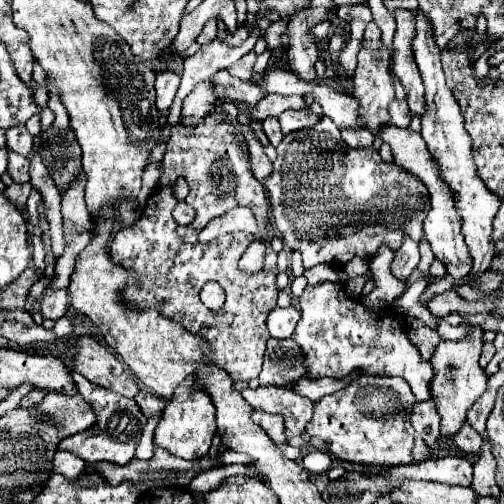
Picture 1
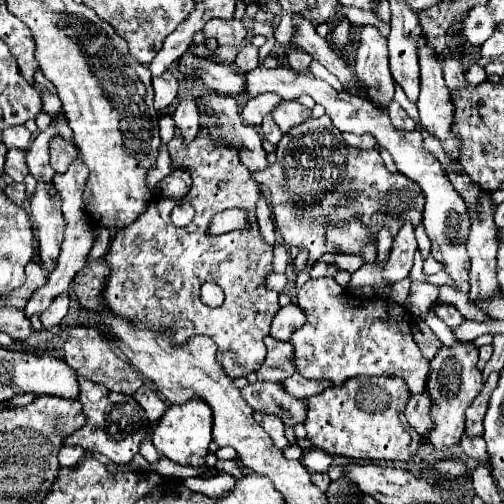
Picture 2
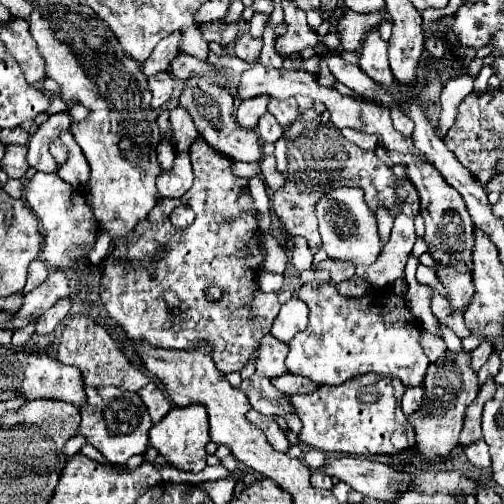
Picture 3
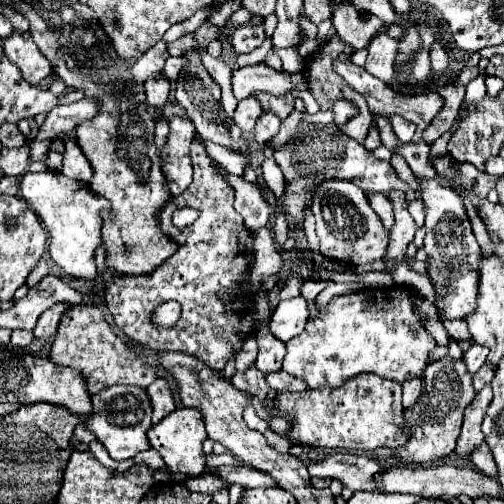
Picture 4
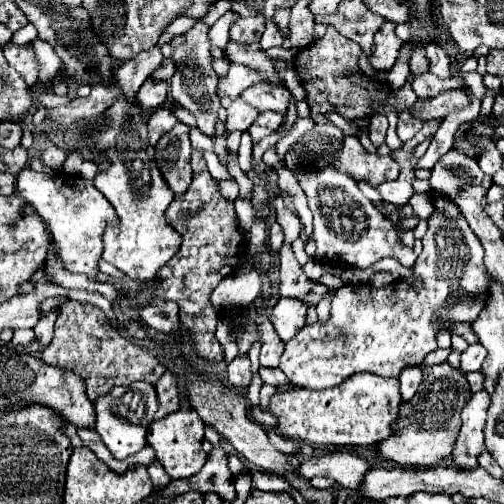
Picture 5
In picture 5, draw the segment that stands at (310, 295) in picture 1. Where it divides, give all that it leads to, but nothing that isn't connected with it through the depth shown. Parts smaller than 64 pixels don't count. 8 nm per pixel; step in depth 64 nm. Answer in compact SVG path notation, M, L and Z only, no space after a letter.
M428 192L428 196L432 198L432 204L434 204L434 212L432 216L428 218L428 232L424 234L422 238L422 244L424 244L424 250L416 262L416 266L412 268L416 276L422 278L422 284L416 284L416 282L392 282L388 286L382 288L372 287L370 284L358 284L358 286L342 286L338 288L338 292L334 294L332 298L332 310L330 310L330 318L326 322L316 322L316 324L308 324L304 326L292 340L286 342L286 350L280 358L280 370L288 376L288 380L294 384L294 386L300 386L300 388L312 388L312 390L324 390L324 388L332 388L332 386L338 386L342 384L348 376L352 374L358 374L358 372L372 372L372 374L378 374L378 376L384 376L384 378L398 378L400 372L408 366L420 366L424 356L432 350L436 350L436 332L442 328L448 328L452 322L472 322L484 308L484 296L486 296L486 290L488 290L488 272L484 268L484 254L482 254L482 244L480 240L476 240L476 234L470 230L468 222L464 220L464 216L460 216L460 210L456 208L456 204L452 204L452 200L448 200L448 196L440 196L440 192Z

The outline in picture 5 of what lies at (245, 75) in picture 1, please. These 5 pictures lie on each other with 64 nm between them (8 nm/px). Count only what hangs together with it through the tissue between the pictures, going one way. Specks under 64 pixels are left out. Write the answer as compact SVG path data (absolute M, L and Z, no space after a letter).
M264 16L240 18L230 28L230 40L240 40L240 44L252 44L252 40L260 42L264 28L266 28L266 18Z

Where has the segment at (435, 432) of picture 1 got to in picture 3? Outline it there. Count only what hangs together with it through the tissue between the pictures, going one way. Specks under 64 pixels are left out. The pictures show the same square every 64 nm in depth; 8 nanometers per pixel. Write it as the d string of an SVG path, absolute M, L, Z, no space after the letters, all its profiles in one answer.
M418 386L418 388L406 388L406 394L402 398L402 412L406 416L414 414L422 406L422 400L424 400L424 388L422 386Z

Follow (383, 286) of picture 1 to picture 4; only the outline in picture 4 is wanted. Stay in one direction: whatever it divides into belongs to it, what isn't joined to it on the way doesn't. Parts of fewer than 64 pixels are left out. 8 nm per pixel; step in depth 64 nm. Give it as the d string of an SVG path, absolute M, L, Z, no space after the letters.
M370 193L367 197L384 227L390 230L395 221L392 203L380 193Z

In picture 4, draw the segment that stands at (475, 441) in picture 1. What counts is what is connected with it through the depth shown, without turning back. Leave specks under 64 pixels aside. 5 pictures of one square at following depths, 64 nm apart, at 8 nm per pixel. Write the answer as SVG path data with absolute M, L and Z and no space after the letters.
M486 442L472 450L472 454L470 454L470 462L472 462L480 472L484 472L486 476L496 478L496 464L494 464L494 458L492 458L490 448L488 448Z

